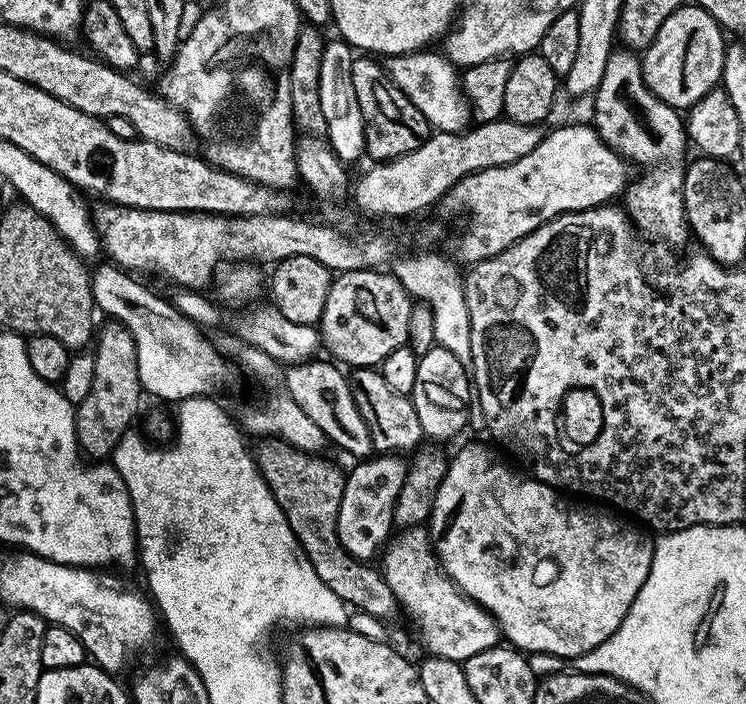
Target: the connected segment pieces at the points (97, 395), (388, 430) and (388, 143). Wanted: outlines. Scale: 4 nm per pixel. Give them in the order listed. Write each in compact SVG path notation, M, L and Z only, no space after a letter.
M108 322L104 329L99 329L94 340L94 378L93 385L86 398L76 409L76 439L81 453L88 452L93 461L100 462L111 457L118 442L133 427L132 419L139 417L141 384L138 374L138 354L135 340L126 330L126 326Z
M376 368L355 369L351 373L350 383L358 414L362 414L370 430L372 447L377 453L405 454L404 452L411 453L421 447L425 434L422 422L418 422L418 410L414 410L409 397L390 390L390 386L386 386L386 378L382 378L382 374Z
M356 58L353 62L353 82L354 93L357 95L358 106L362 110L362 118L365 120L365 148L364 151L376 162L393 160L410 150L418 150L422 142L428 139L430 127L426 118L418 112L417 107L413 106L406 94L388 76L385 65L376 58Z

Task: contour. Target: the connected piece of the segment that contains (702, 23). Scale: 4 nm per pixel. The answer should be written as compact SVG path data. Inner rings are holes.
M684 2L654 34L654 42L642 52L642 67L646 86L662 102L677 110L694 107L712 88L721 83L724 75L726 36L721 26L695 2Z

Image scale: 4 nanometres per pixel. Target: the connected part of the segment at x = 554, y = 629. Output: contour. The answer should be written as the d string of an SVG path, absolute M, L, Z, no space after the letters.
M468 444L456 457L453 455L448 465L448 473L444 475L442 486L438 486L438 494L434 498L430 517L432 547L435 548L436 556L444 567L444 573L455 582L461 592L476 601L481 608L485 608L490 615L496 617L503 639L511 647L525 654L553 652L556 656L575 658L594 650L602 642L606 642L606 638L610 638L610 634L614 634L614 630L618 630L622 618L626 618L638 590L642 590L642 586L650 574L654 544L651 539L648 541L639 532L641 529L635 523L632 523L633 525L623 524L619 520L621 517L611 511L608 511L609 513L599 512L598 509L591 508L591 506L596 507L591 503L569 498L563 491L554 489L541 480L524 476L515 476L484 444Z

